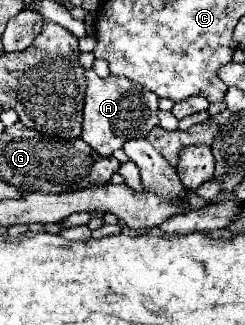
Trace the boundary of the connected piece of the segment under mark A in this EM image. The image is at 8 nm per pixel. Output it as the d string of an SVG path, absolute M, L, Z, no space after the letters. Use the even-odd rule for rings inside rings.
M85 70L87 78L87 92L85 92L85 114L83 114L83 132L81 138L101 156L113 154L117 148L123 148L125 140L133 136L145 138L153 126L159 124L157 120L157 94L149 92L149 88L141 84L133 84L133 80L125 76L99 78L93 70Z

